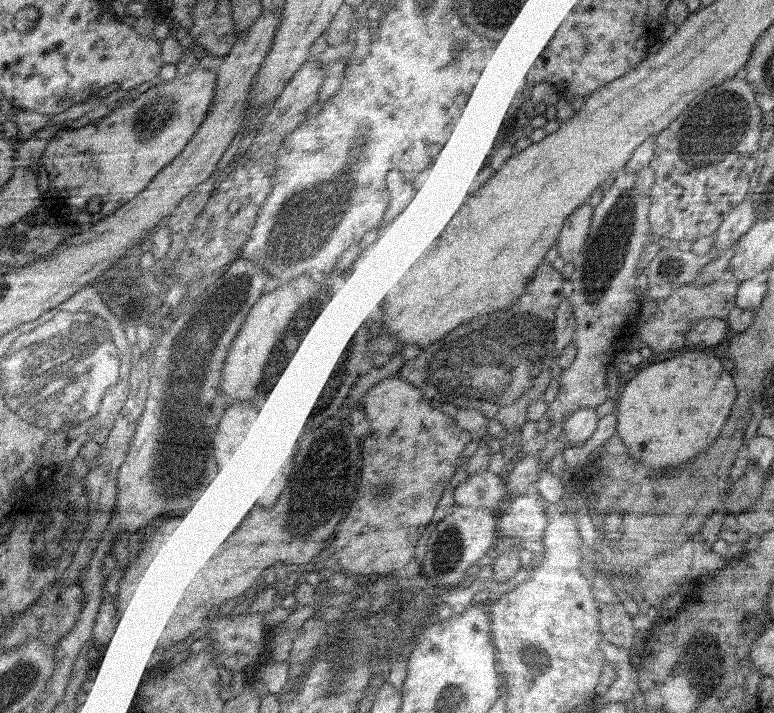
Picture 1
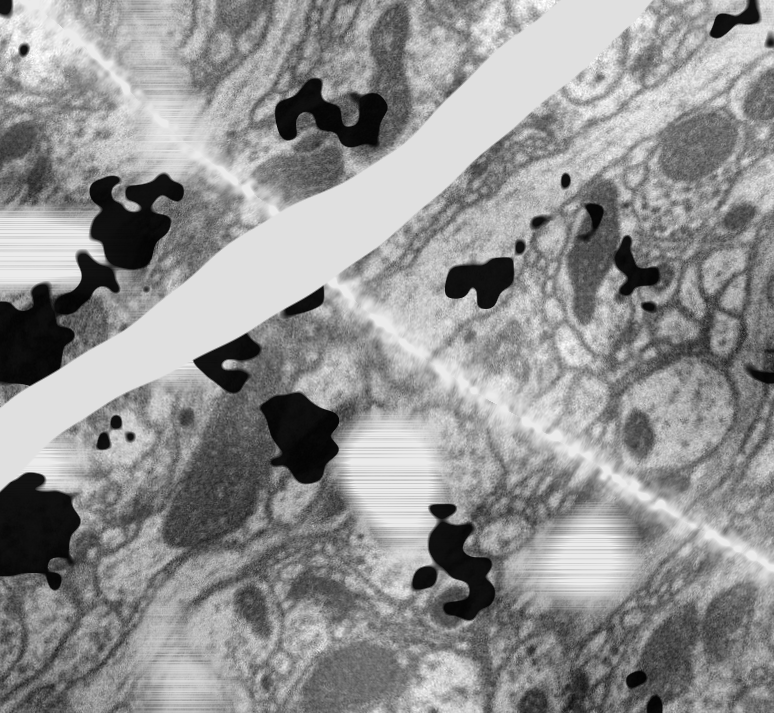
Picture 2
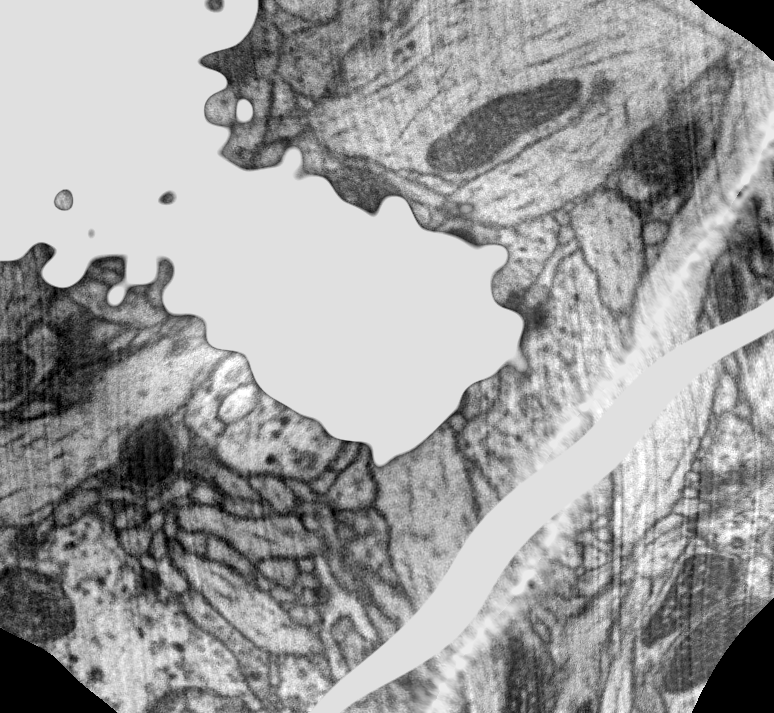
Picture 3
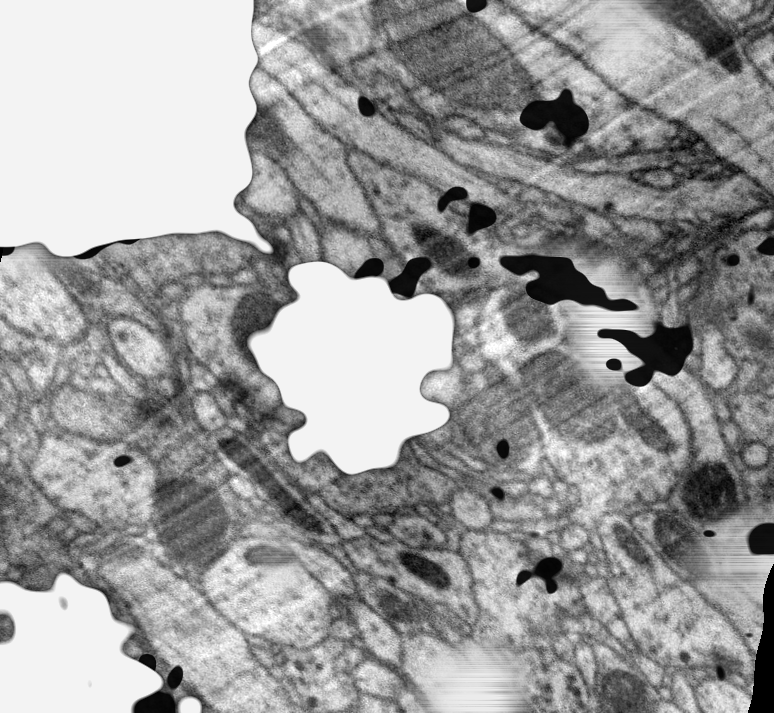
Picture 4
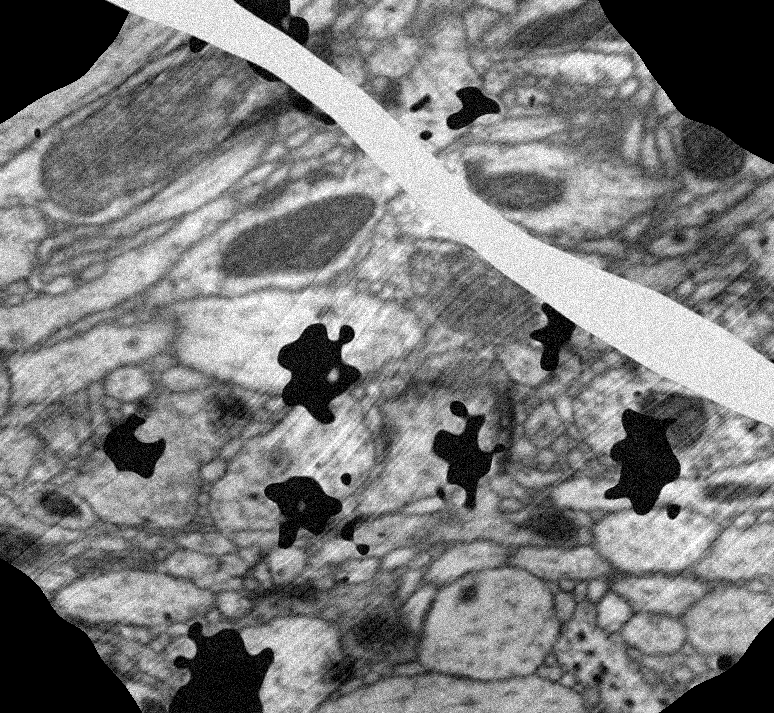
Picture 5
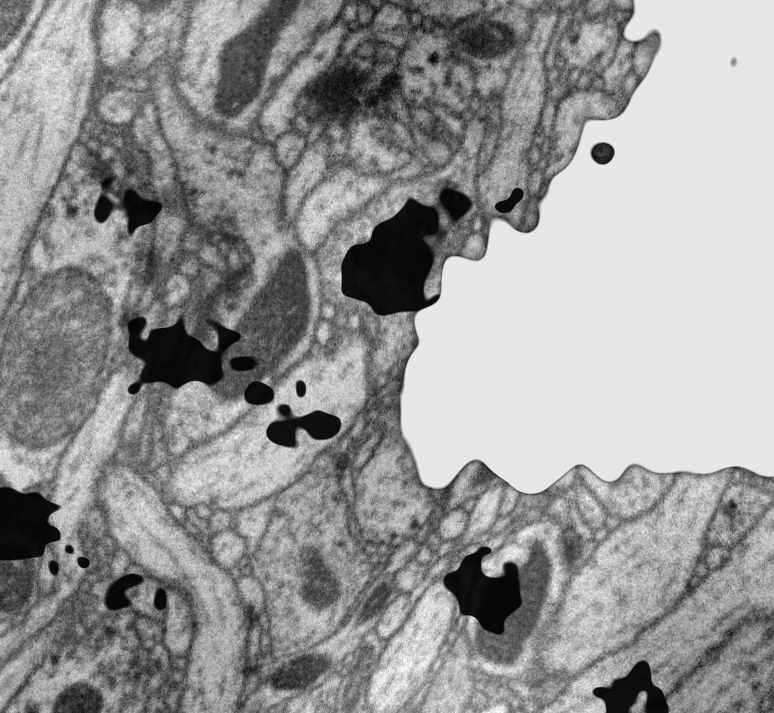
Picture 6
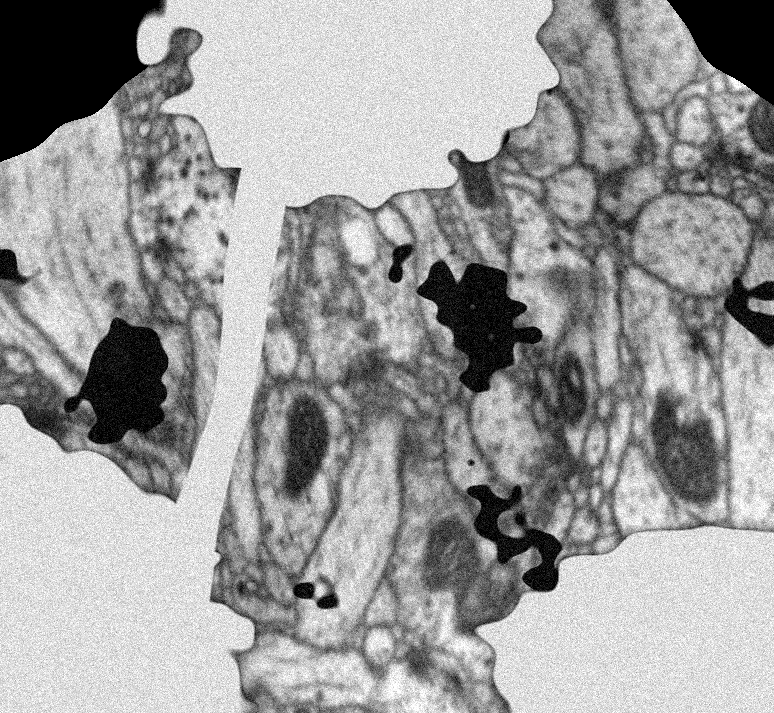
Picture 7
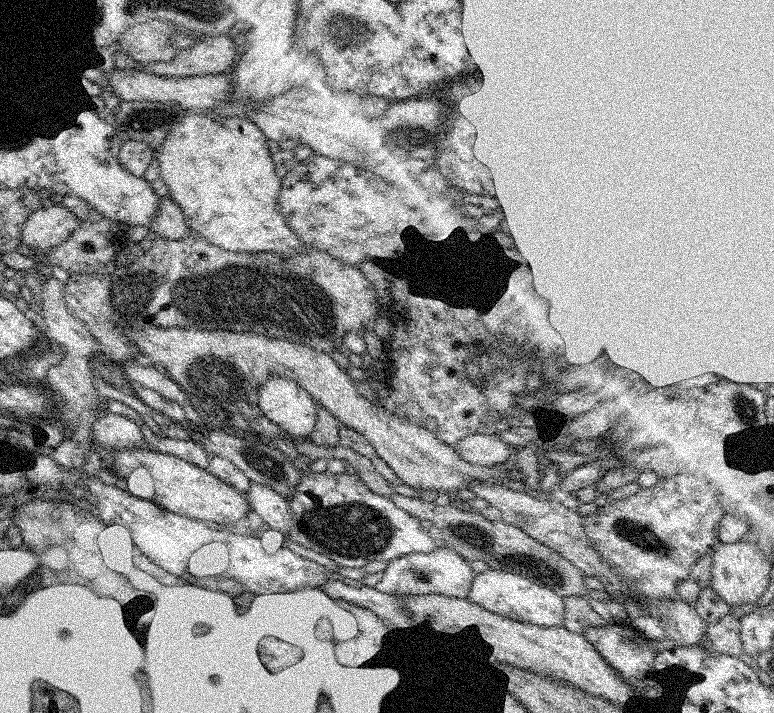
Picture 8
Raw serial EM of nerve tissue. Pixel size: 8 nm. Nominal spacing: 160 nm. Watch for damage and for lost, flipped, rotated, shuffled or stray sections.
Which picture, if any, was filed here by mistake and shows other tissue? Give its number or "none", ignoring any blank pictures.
3

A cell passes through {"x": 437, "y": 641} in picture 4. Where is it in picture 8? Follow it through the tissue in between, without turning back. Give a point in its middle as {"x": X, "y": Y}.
{"x": 502, "y": 592}

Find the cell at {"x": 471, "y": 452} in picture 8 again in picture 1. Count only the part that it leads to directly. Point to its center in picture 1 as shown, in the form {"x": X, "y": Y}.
{"x": 574, "y": 234}

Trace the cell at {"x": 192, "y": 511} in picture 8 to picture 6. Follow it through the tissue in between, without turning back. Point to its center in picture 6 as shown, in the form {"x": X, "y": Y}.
{"x": 404, "y": 665}

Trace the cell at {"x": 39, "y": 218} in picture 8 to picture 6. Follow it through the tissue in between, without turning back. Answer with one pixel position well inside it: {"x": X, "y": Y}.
{"x": 178, "y": 634}

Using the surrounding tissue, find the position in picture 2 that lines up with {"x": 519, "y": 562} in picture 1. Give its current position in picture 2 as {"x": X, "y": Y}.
{"x": 525, "y": 594}

